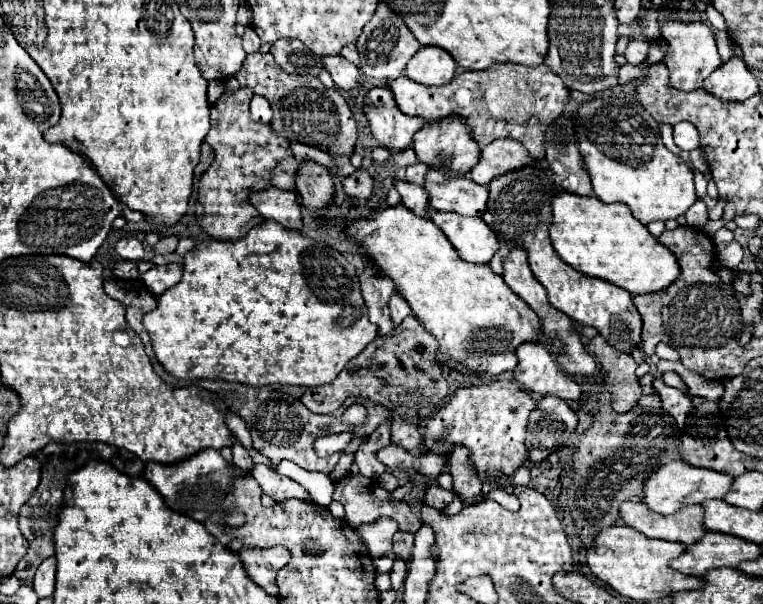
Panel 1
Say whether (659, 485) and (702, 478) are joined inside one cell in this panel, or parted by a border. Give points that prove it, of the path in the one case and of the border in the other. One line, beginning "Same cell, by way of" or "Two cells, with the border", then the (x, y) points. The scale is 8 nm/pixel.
Same cell, by way of (680, 476)

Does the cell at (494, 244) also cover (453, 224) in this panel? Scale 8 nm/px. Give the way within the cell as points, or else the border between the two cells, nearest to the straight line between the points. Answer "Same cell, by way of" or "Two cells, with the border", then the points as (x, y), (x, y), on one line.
Same cell, by way of (459, 237)

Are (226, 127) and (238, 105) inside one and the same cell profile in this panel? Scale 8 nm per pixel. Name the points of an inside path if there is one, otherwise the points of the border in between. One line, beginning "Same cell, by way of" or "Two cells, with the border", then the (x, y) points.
Same cell, by way of (228, 114)

